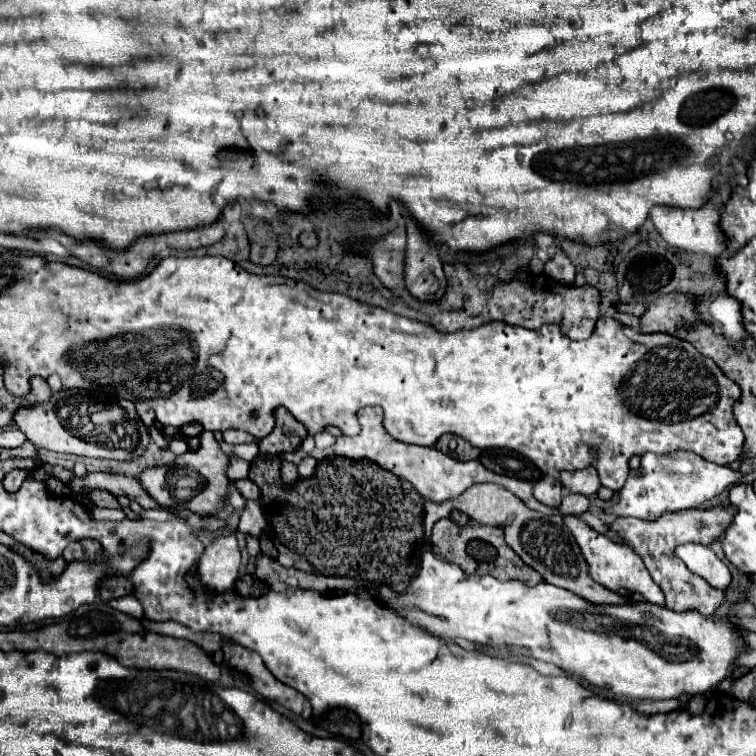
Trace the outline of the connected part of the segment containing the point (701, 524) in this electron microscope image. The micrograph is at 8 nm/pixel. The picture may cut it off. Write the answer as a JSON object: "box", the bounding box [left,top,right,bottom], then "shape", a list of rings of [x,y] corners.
{"box":[610,507,736,617],"shape":[[[712,507],[706,511],[700,509],[688,509],[688,511],[676,511],[676,513],[664,513],[664,517],[656,521],[644,521],[636,517],[618,517],[610,529],[620,533],[626,543],[642,557],[646,563],[646,569],[650,571],[652,579],[662,587],[666,595],[666,607],[672,611],[698,611],[704,617],[710,617],[716,613],[720,605],[726,603],[726,595],[714,587],[710,587],[702,577],[688,571],[688,567],[674,555],[674,547],[682,543],[712,543],[716,537],[722,535],[722,531],[728,527],[728,523],[734,519],[736,507]]]}

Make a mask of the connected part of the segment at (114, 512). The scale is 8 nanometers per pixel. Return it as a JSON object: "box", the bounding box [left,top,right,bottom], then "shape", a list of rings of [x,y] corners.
{"box":[94,509,124,521],"shape":[[[94,509],[94,519],[108,519],[108,521],[122,521],[124,520],[124,511],[122,509]]]}

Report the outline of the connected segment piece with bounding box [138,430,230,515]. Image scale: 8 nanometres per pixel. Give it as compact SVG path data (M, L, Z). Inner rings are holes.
M204 430L200 435L198 451L186 451L184 455L178 455L172 465L148 467L138 475L138 481L148 491L148 495L158 501L160 507L176 511L188 509L198 515L214 515L224 507L222 497L228 491L228 477L226 477L228 461L230 459L216 443L214 433Z

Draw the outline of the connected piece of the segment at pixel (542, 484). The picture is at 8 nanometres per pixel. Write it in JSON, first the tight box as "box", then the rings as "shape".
{"box":[534,477,562,507],"shape":[[[542,477],[534,487],[534,497],[550,507],[558,507],[562,501],[562,483],[556,477]]]}

